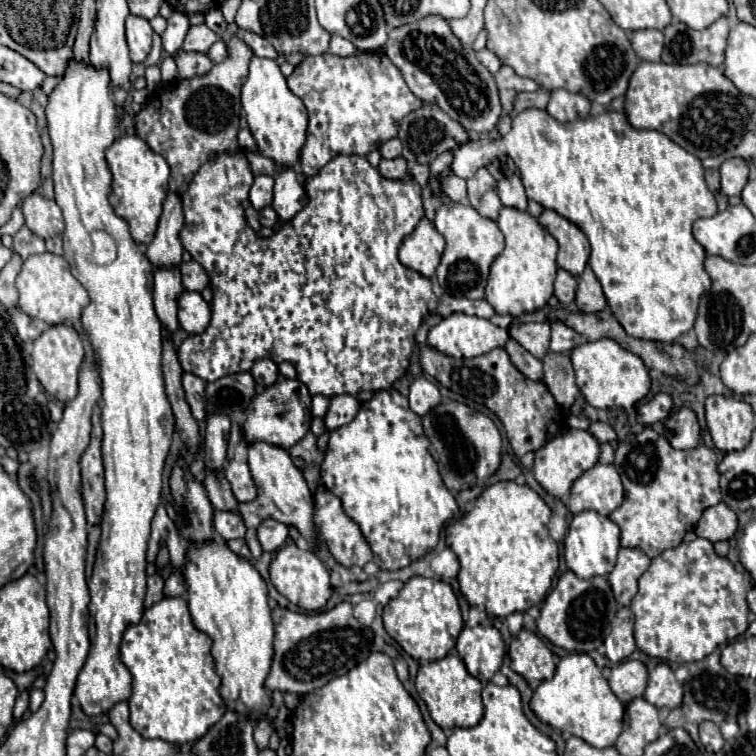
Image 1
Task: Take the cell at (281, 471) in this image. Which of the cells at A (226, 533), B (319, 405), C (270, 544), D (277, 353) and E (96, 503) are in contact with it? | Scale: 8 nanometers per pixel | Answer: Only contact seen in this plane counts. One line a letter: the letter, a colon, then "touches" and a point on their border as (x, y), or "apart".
A: touches (244, 523)
B: apart
C: touches (267, 519)
D: apart
E: apart

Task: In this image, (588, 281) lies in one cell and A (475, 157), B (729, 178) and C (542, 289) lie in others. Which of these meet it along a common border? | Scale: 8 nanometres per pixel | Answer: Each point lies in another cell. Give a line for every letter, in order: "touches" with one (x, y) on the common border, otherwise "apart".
A: touches (600, 284)
B: apart
C: apart

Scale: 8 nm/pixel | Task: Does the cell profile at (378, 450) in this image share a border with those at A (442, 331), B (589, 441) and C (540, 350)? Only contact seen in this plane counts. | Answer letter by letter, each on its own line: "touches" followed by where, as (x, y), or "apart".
A: apart
B: apart
C: apart

